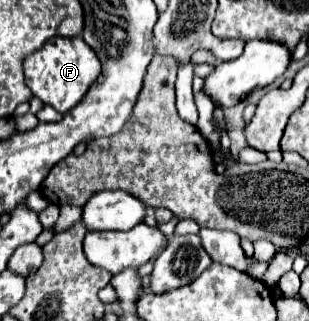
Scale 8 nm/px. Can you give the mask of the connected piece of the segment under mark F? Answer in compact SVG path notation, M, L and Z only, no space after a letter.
M54 37L48 39L42 49L34 51L24 59L24 75L26 85L30 87L34 97L44 103L50 103L60 113L68 113L82 101L82 97L88 93L88 89L100 75L100 61L82 37Z

